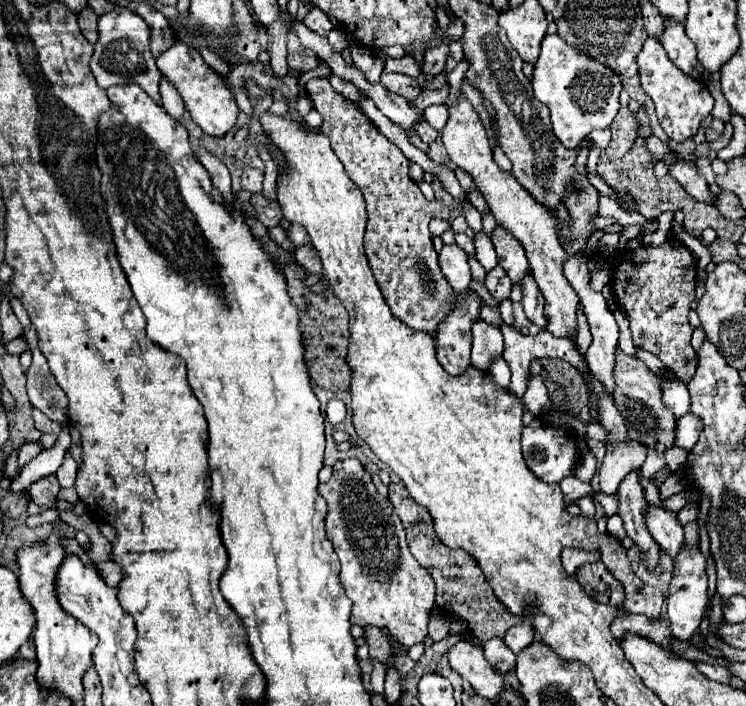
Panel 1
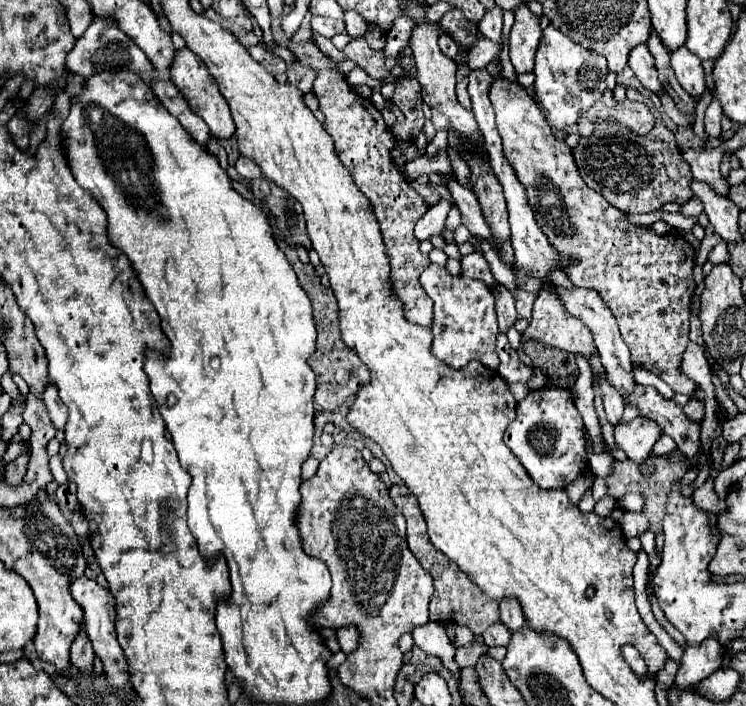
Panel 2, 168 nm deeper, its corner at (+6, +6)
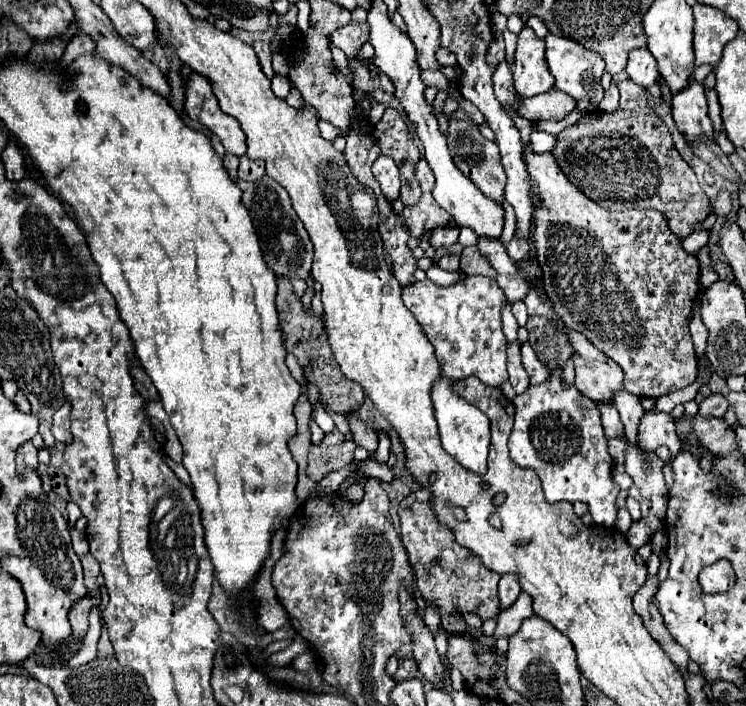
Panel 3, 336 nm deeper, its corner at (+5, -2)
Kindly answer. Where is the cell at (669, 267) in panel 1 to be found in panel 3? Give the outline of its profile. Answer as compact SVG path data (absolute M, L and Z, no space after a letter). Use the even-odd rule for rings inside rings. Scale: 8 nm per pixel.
M527 146L525 164L527 164L529 176L535 180L535 186L537 186L537 192L541 196L541 204L543 204L543 208L539 208L539 220L535 224L535 248L537 248L537 258L539 258L539 264L543 270L543 290L545 290L547 298L553 302L551 308L555 312L555 318L559 318L567 330L575 330L575 332L583 334L595 348L599 348L605 356L609 356L611 360L615 360L623 368L625 390L629 394L635 394L639 398L643 398L643 396L659 398L663 394L669 394L673 390L681 390L681 388L693 384L697 378L697 372L699 372L699 362L697 362L697 354L693 350L693 342L691 342L687 324L691 318L693 300L699 292L699 280L697 280L699 278L699 260L697 260L697 256L689 256L681 248L679 238L669 230L667 218L661 212L657 212L657 210L607 212L599 204L595 204L593 200L583 196L583 192L579 192L575 186L571 186L569 180L563 176L563 172L559 172L559 166L555 164L555 160L551 160L549 152L547 154L533 154L531 146Z

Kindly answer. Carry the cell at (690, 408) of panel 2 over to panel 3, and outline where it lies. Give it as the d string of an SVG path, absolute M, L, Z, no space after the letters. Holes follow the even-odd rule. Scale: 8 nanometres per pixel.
M711 394L709 398L705 398L705 400L701 402L699 414L701 414L701 416L717 416L717 418L721 418L721 416L727 412L727 408L729 408L729 402L727 402L725 396L721 396L721 394Z

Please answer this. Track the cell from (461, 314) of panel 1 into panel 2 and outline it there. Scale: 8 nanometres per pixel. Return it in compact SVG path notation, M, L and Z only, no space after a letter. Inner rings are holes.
M430 264L420 276L422 288L434 300L434 322L432 322L432 354L448 364L450 368L462 368L470 360L478 360L487 368L498 368L500 360L496 354L498 321L494 296L482 280L452 276L446 266Z

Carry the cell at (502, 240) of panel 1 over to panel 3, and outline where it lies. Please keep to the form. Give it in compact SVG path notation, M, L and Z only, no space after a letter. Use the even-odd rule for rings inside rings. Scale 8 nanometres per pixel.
M459 108L449 116L449 128L447 128L447 144L449 144L449 152L457 164L457 168L465 174L471 176L471 180L475 180L475 184L487 194L493 196L495 200L503 200L503 190L505 190L505 182L507 176L503 172L503 164L499 160L499 148L495 142L489 142L487 138L483 138L483 134L479 132L479 126L473 124L473 120Z

